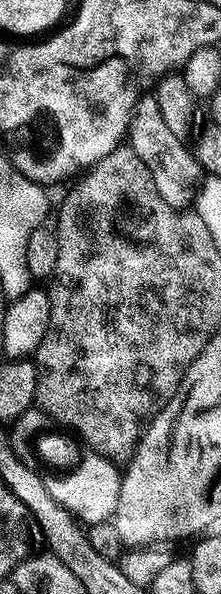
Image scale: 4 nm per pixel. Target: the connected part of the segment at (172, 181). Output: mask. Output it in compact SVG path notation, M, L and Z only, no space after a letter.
M146 93L138 101L127 138L130 140L134 153L138 153L142 161L146 161L154 177L154 185L158 185L158 193L162 193L162 201L166 201L166 205L177 209L187 208L184 206L187 203L189 206L195 200L196 192L202 182L202 168L193 148L187 147L184 144L187 142L181 136L174 134L167 127L162 113L158 113L158 101L155 94Z

